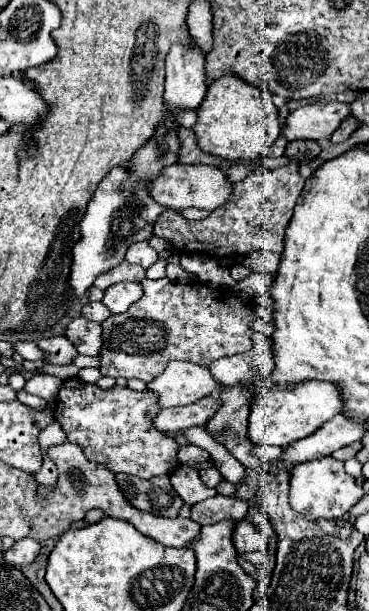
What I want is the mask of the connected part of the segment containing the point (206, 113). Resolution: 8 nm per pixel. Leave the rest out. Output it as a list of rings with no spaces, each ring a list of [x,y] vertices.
[[[225,74],[207,86],[205,100],[197,108],[197,124],[193,132],[197,136],[199,148],[203,152],[229,158],[229,160],[243,160],[249,162],[263,154],[281,132],[279,110],[273,104],[273,96],[235,74]]]

